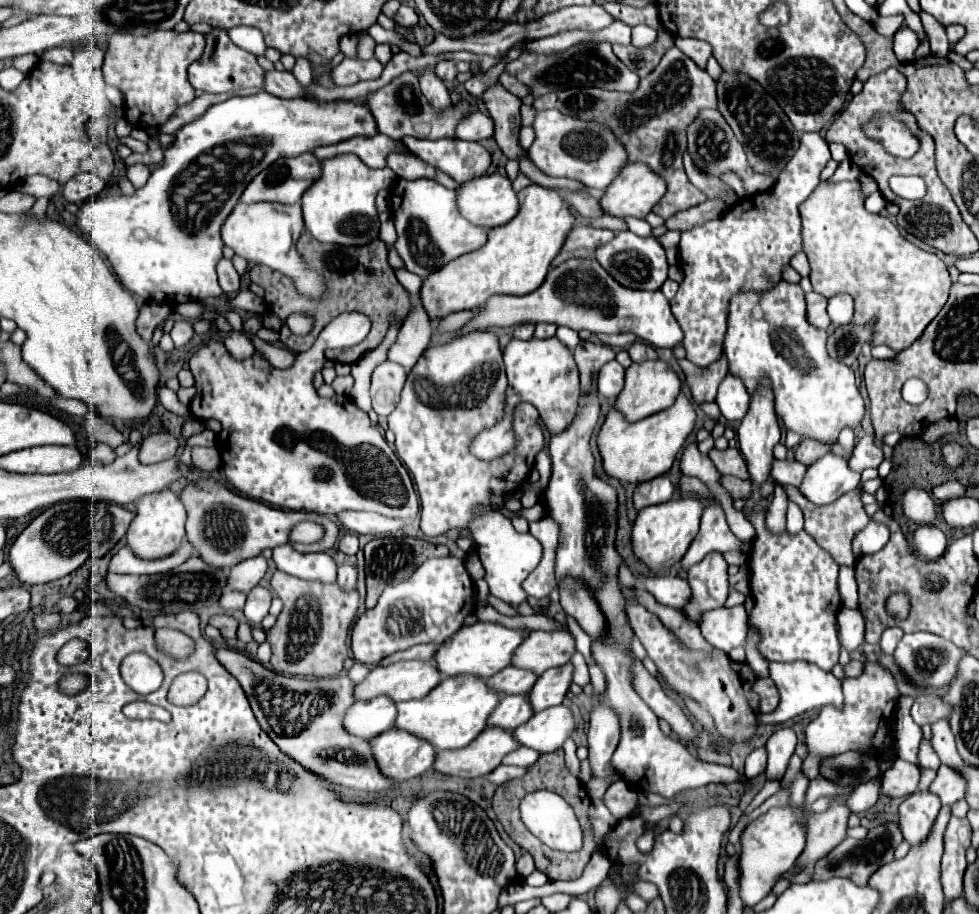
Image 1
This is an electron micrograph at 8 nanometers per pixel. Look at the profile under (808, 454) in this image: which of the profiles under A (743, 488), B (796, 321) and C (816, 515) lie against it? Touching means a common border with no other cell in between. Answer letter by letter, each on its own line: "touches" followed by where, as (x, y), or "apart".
A: apart
B: touches (818, 439)
C: apart

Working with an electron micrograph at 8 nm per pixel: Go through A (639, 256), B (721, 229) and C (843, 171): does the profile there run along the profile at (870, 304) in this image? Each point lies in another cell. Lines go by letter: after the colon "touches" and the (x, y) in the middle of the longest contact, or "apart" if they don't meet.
A: apart
B: touches (800, 215)
C: touches (842, 180)

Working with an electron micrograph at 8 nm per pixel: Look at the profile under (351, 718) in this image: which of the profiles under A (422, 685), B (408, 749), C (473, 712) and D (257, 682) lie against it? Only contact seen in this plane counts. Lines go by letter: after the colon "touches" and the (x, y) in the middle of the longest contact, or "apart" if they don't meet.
A: touches (378, 695)
B: touches (382, 732)
C: touches (396, 714)
D: touches (349, 731)

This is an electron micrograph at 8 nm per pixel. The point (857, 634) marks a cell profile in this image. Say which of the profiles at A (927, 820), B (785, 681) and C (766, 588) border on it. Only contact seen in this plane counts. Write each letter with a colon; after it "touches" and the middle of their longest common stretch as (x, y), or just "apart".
A: apart
B: apart
C: touches (837, 628)

